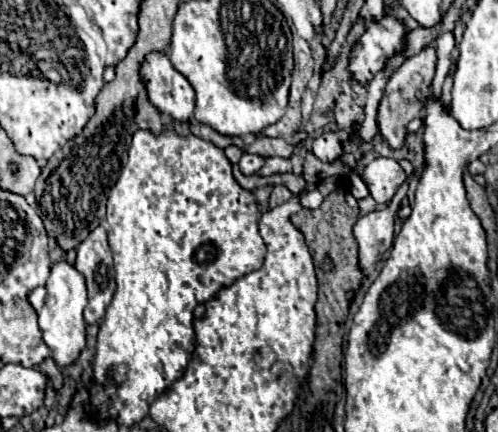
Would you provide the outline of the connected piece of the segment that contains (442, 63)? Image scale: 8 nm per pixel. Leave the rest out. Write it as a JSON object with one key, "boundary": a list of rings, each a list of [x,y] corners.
{"boundary":[[[443,33],[437,37],[437,57],[439,57],[439,63],[437,63],[437,73],[435,73],[435,79],[433,79],[433,85],[431,85],[431,99],[435,101],[441,93],[441,85],[451,69],[451,53],[455,49],[455,39],[451,33]]]}

